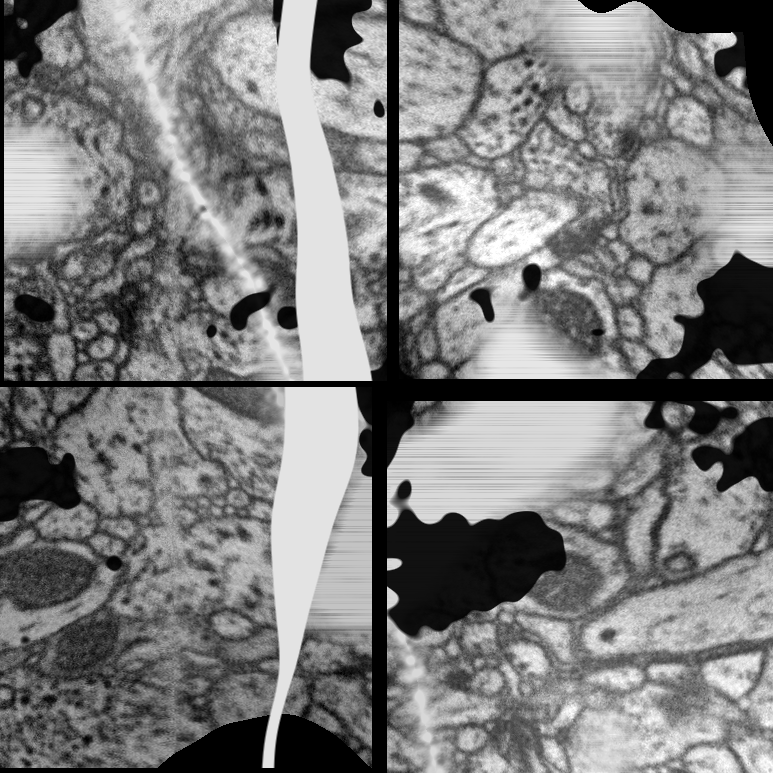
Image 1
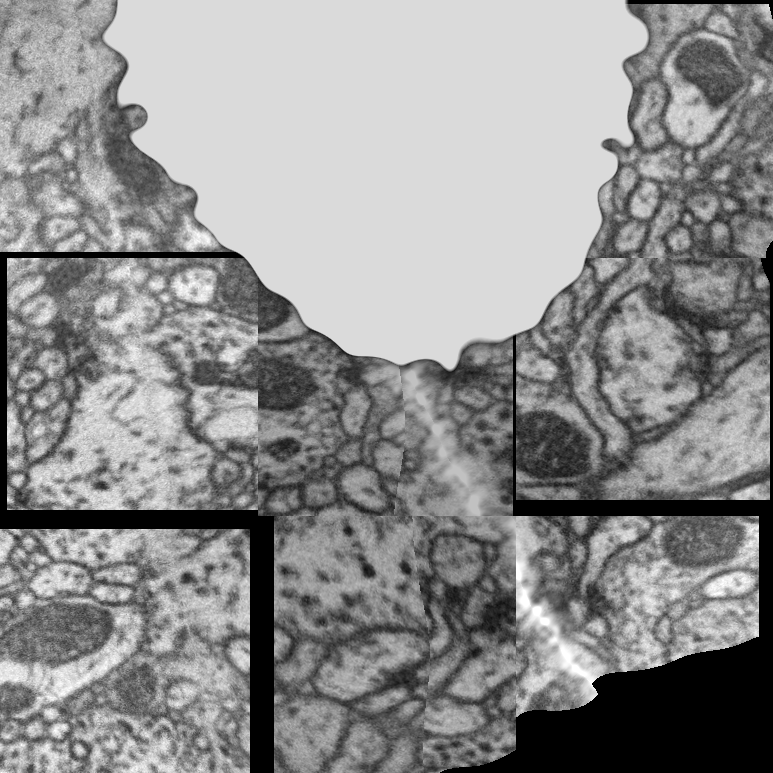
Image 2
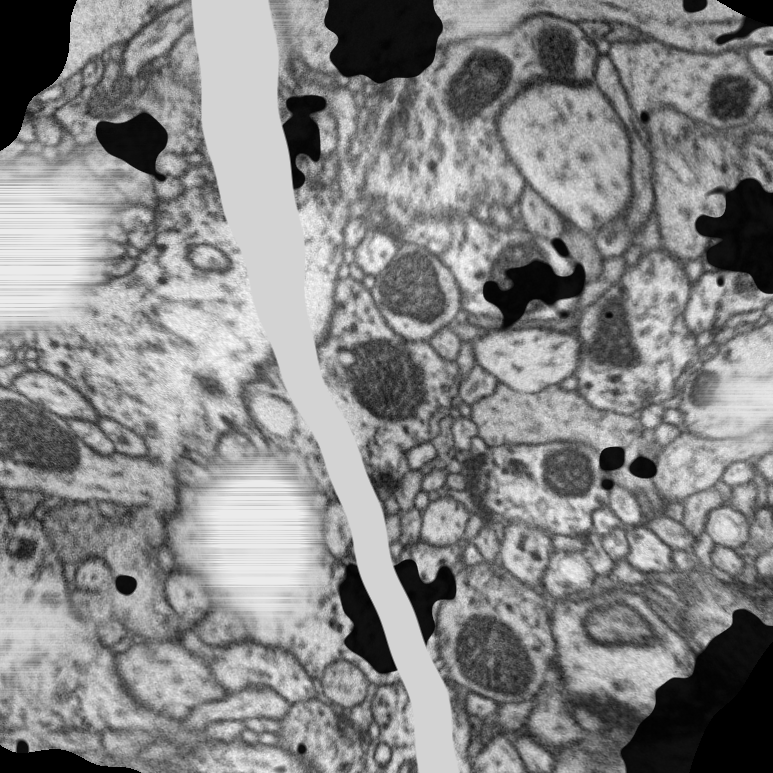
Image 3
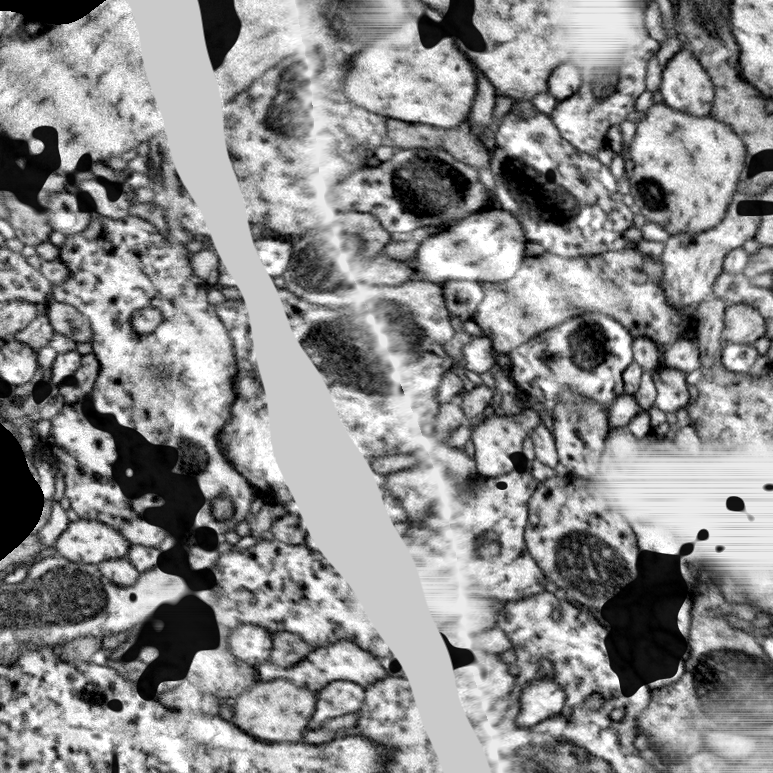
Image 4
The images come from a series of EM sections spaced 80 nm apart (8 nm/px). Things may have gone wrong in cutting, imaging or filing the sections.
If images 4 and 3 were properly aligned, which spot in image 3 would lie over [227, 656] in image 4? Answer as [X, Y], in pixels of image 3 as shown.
[166, 593]

